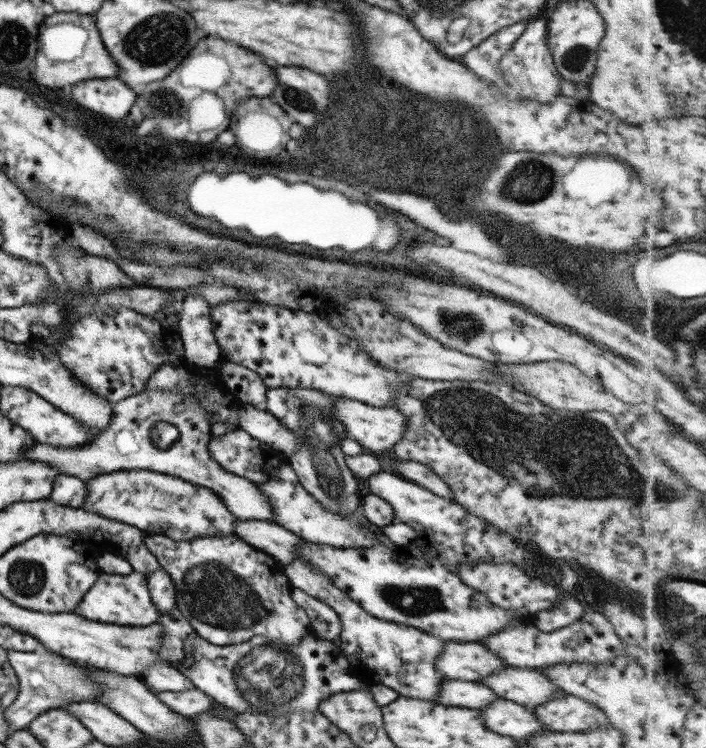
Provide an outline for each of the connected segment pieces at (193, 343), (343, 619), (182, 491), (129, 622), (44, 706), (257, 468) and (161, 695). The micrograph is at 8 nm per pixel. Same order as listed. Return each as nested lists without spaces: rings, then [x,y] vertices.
[[[187,293],[177,317],[184,359],[192,368],[213,367],[222,355],[210,327],[208,302],[198,294]]]
[[[299,559],[284,565],[284,577],[292,588],[305,592],[308,596],[326,605],[337,614],[341,632],[337,646],[349,663],[350,673],[366,686],[383,684],[398,695],[434,702],[444,676],[434,669],[434,660],[443,652],[443,642],[418,628],[404,624],[389,624],[365,613],[355,602],[345,597],[345,593],[331,585],[323,573],[310,568],[310,564]]]
[[[121,470],[97,475],[85,481],[86,497],[80,508],[103,518],[119,521],[138,528],[147,534],[163,535],[171,540],[191,540],[202,536],[227,536],[234,534],[236,517],[226,509],[223,501],[208,488],[185,482],[176,476],[149,470]]]
[[[99,572],[95,584],[91,586],[91,590],[85,592],[85,596],[81,598],[73,612],[87,620],[130,627],[146,627],[156,623],[159,618],[155,604],[151,603],[149,597],[146,577],[135,572],[125,576]]]
[[[41,648],[33,652],[9,650],[7,662],[20,684],[16,699],[3,712],[11,732],[25,729],[41,712],[62,709],[67,703],[96,702],[96,684],[92,682],[91,666],[86,663],[67,659]]]
[[[239,428],[223,436],[210,437],[210,457],[223,469],[257,484],[269,480],[283,457],[269,445],[251,438]]]
[[[193,687],[183,692],[165,691],[153,692],[154,695],[162,702],[165,707],[171,711],[191,719],[191,716],[199,715],[213,704],[210,696]]]

